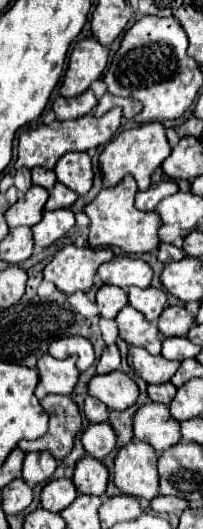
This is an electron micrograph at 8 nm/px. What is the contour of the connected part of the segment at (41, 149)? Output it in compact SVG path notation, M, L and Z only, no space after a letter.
M112 107L102 117L84 115L84 117L78 117L76 121L54 121L50 125L40 125L38 129L28 129L28 131L20 133L20 137L18 137L16 167L32 169L32 167L40 165L44 169L54 169L54 165L58 163L58 159L64 153L88 151L92 147L100 147L100 145L108 143L114 137L114 133L118 131L120 123L122 123L122 109L120 107Z

